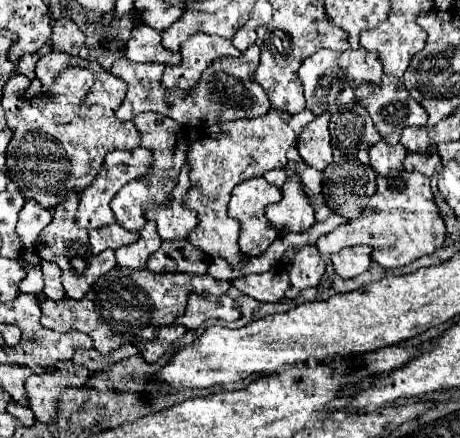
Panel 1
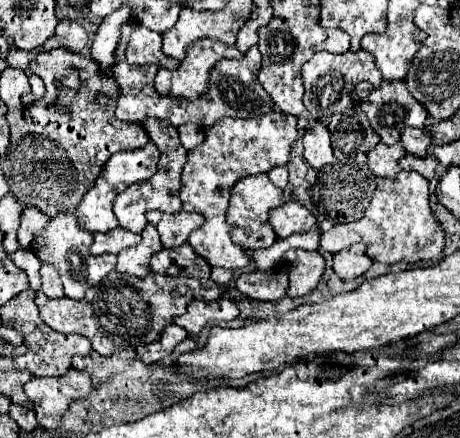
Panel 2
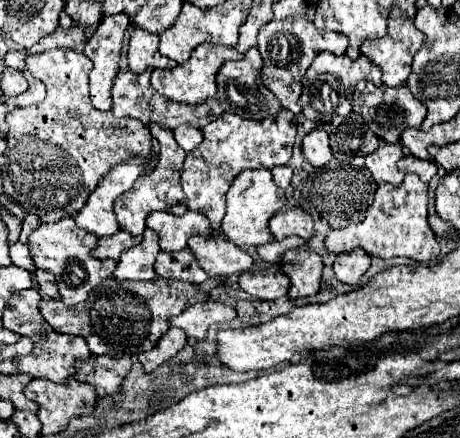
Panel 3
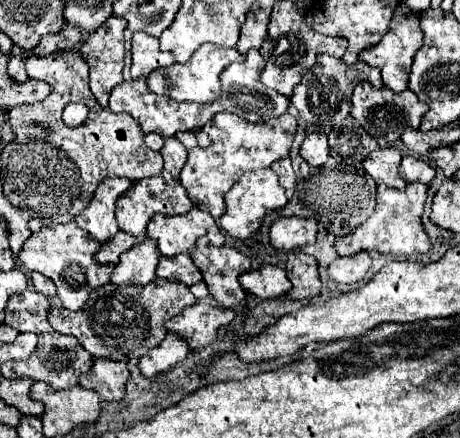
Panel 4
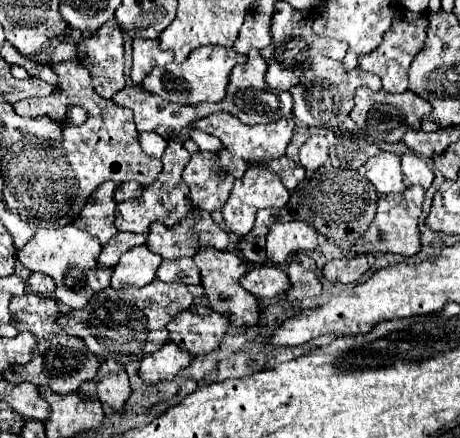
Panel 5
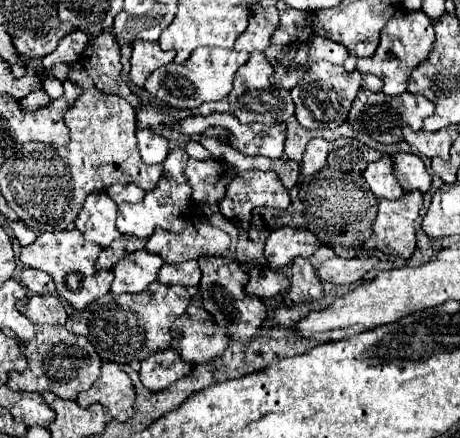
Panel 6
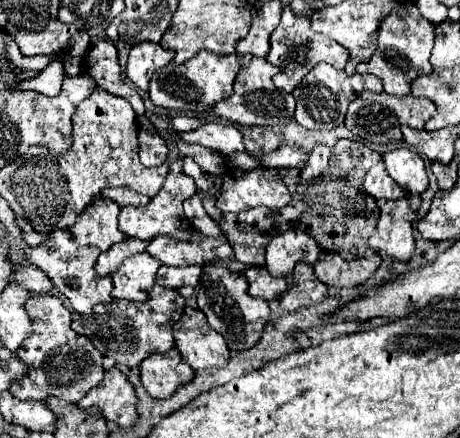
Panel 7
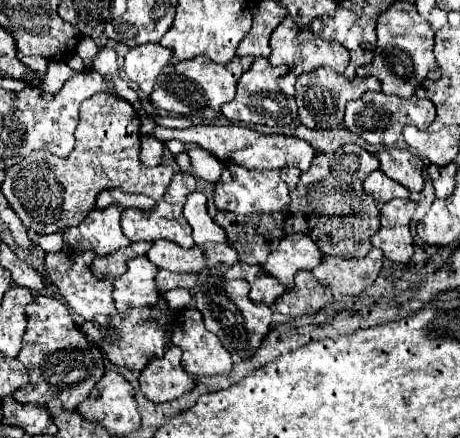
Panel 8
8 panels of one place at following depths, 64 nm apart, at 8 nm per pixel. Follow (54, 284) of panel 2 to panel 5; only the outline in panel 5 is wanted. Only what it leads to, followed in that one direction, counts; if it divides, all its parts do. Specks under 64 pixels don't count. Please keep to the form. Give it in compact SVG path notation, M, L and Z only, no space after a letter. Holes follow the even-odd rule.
M32 272L30 274L28 286L36 294L44 294L44 296L52 296L54 294L54 280L44 276L44 274L40 274L40 272Z

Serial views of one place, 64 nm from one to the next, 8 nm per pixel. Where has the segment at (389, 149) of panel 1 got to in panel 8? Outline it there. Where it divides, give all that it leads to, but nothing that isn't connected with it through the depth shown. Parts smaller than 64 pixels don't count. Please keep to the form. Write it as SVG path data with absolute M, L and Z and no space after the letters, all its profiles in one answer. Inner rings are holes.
M374 170L364 180L364 192L368 192L368 196L372 196L378 204L388 202L392 198L408 198L410 196L410 192L404 186L390 180L382 170Z

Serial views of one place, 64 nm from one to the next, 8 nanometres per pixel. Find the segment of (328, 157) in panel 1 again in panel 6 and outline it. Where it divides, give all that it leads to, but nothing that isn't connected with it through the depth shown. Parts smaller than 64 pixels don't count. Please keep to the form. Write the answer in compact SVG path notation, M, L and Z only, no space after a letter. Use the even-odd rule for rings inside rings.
M324 138L310 140L302 156L302 166L300 166L302 176L320 172L326 166L326 158L328 158L328 142Z

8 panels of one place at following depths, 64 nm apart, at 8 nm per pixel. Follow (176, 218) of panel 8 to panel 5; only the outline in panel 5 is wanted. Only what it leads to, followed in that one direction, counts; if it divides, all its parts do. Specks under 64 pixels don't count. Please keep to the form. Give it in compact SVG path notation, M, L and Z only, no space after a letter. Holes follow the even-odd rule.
M170 140L168 146L166 146L166 152L162 156L164 170L160 172L160 176L150 186L144 186L142 192L140 192L140 196L124 200L124 202L118 204L118 208L116 208L116 228L120 232L148 234L148 228L150 228L150 224L154 220L166 222L168 216L172 216L172 210L178 208L178 202L186 202L188 200L188 186L184 184L184 180L180 176L182 170L184 170L184 164L188 164L188 160L190 160L190 154L182 146L182 142Z

